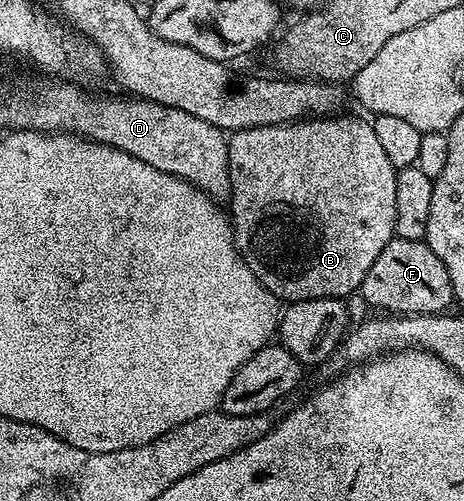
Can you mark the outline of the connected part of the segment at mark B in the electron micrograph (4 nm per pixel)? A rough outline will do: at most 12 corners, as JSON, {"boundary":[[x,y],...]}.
{"boundary":[[370,119],[227,136],[235,247],[281,302],[394,240]]}

